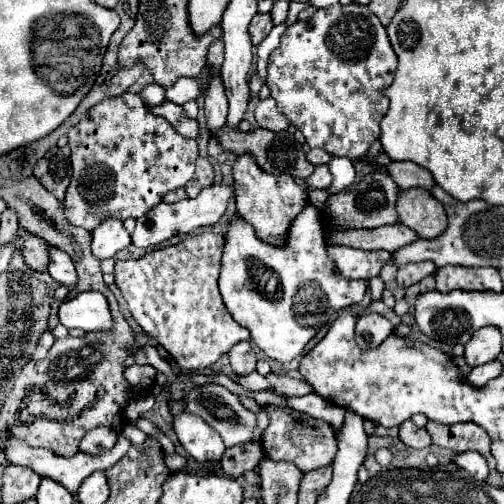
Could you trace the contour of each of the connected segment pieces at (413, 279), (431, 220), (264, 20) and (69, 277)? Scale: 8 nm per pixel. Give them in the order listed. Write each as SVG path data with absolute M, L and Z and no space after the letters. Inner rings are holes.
M417 262L417 264L405 264L397 272L397 282L401 288L409 288L423 280L425 276L431 276L435 270L433 262Z
M423 188L399 192L399 222L409 226L419 238L435 238L447 228L447 214L441 202L433 200Z
M255 14L249 24L249 36L253 46L257 46L271 32L271 28L273 28L273 22L269 14Z
M49 246L49 268L47 270L59 284L67 288L73 288L77 284L77 274L75 274L69 254L55 246Z

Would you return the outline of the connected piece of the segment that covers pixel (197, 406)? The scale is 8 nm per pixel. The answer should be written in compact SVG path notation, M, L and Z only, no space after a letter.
M217 384L197 386L189 394L185 394L185 400L187 400L187 410L199 412L199 416L203 416L205 422L211 424L221 434L221 438L227 446L235 446L235 444L243 444L243 442L253 440L253 432L255 432L255 426L257 426L257 414L247 410L237 400L237 396L233 392L229 392L227 388L221 388Z

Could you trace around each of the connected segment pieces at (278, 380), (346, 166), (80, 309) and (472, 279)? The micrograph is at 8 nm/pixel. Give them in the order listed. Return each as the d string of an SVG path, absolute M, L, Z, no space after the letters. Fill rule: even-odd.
M269 374L267 378L273 384L275 394L281 394L281 396L303 396L303 394L309 394L313 390L305 380L291 378L287 374L281 374L281 376Z
M333 158L329 162L329 170L333 174L333 184L327 188L329 194L339 194L343 192L349 184L353 184L355 180L355 170L353 170L353 162L349 158Z
M81 292L75 298L61 302L57 318L65 328L81 328L85 332L111 326L107 300L99 292Z
M445 266L435 274L439 292L453 290L493 290L501 292L501 276L495 267L465 268L465 266Z

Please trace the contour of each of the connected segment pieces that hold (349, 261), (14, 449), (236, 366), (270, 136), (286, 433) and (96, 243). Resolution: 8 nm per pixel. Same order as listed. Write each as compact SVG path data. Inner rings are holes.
M329 246L327 254L335 260L339 272L349 280L371 280L379 276L381 268L391 260L387 250L353 250L347 246Z
M5 432L5 434L1 436L1 452L5 454L5 458L7 458L9 464L21 464L21 466L33 468L33 470L35 470L39 476L43 476L43 478L53 478L55 482L63 484L63 486L75 496L75 500L77 500L77 488L81 486L81 482L83 482L91 472L95 472L95 470L107 470L109 466L117 464L117 462L125 456L125 452L129 450L129 446L131 446L131 442L129 442L123 434L119 434L115 448L109 450L109 452L103 452L101 456L85 456L83 452L77 452L77 454L71 456L71 458L63 458L63 456L53 454L51 450L33 448L33 446L29 446L27 442L15 438L15 436L9 434L9 432Z
M239 342L229 350L229 360L231 360L231 368L237 376L247 376L251 372L255 372L257 366L257 356L251 348L249 342Z
M223 126L219 132L213 134L213 138L217 138L217 142L223 146L223 150L227 150L235 156L251 154L255 158L255 162L259 164L259 168L269 174L291 174L293 178L307 178L313 174L313 164L309 164L303 158L303 146L289 132L271 132L271 130L263 130L263 128L257 128L253 132L241 132L237 128Z
M269 406L269 412L271 412L271 422L263 432L263 450L269 458L289 460L301 472L325 468L333 462L337 454L337 440L335 440L333 428L327 422L313 428L309 426L309 416L301 416L301 420L295 420L291 416L291 408L285 408L285 406Z
M103 220L95 230L93 230L93 244L91 250L99 260L113 258L119 250L127 248L131 244L131 236L125 230L121 220Z

